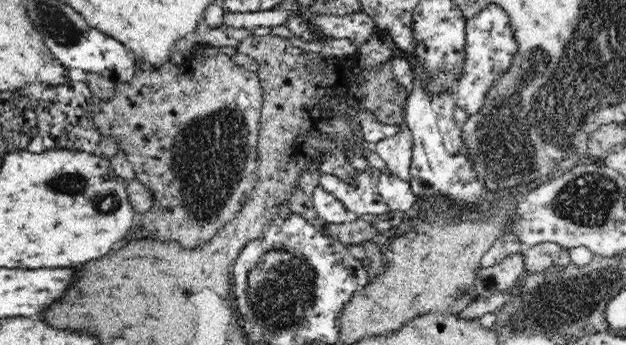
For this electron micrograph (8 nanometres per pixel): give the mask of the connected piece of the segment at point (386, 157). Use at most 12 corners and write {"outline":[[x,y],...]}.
{"outline":[[403,129],[373,149],[400,180],[410,181],[413,135]]}

